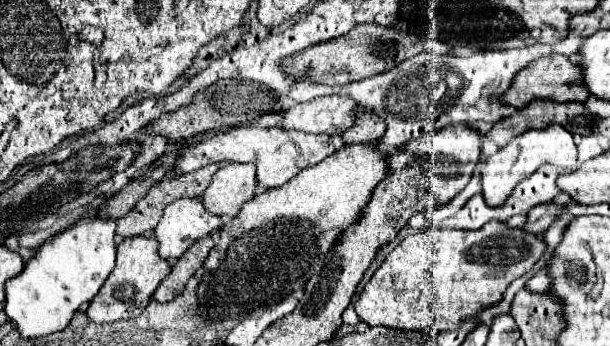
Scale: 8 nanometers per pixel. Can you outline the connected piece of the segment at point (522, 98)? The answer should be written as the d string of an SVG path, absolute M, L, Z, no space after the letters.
M549 55L543 57L541 61L533 63L531 67L519 71L519 75L513 79L511 89L501 97L507 105L511 107L525 107L529 105L533 99L557 99L557 101L577 101L577 103L585 103L589 99L589 89L581 87L581 83L577 83L577 77L581 79L581 67L577 67L577 61L573 61L571 57L565 55Z

